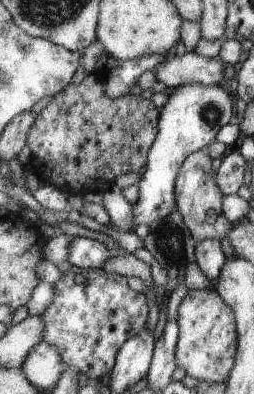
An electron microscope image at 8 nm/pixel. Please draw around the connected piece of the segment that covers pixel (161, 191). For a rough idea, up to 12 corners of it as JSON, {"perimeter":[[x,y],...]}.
{"perimeter":[[178,87],[137,184],[132,225],[178,209],[188,155],[206,149],[234,115],[227,88]]}

